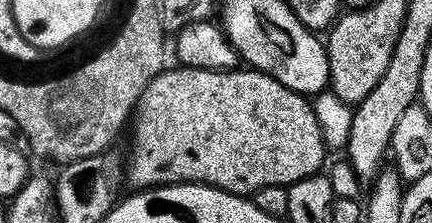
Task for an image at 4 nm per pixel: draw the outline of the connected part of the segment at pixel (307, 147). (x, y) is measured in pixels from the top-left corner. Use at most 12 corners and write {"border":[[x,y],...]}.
{"border":[[250,66],[168,67],[132,189],[250,197],[320,175],[312,101]]}

